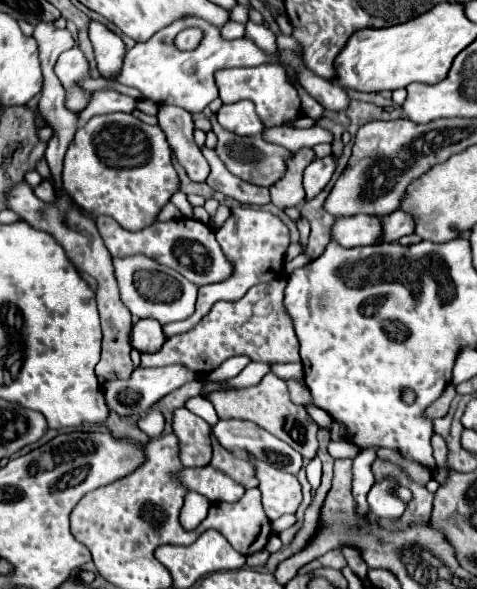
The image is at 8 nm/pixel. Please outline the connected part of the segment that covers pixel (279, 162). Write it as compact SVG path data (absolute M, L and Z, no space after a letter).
M214 114L210 118L210 122L212 122L212 130L214 130L216 138L218 138L214 150L216 150L218 158L224 162L224 166L234 176L240 176L242 180L246 180L250 184L256 184L256 186L270 186L276 180L280 180L280 176L284 176L284 172L286 172L286 158L290 156L290 152L286 148L270 144L270 142L266 142L260 136L238 136L238 134L232 134L232 132L224 130L216 122Z

